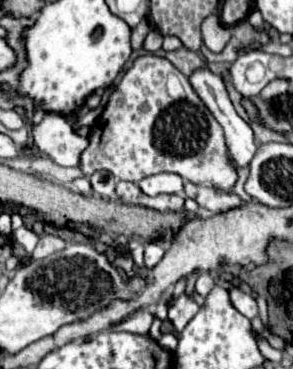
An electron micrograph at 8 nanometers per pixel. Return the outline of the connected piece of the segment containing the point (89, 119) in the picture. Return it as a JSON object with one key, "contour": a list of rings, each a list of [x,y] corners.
{"contour":[[[98,107],[94,110],[89,111],[83,116],[78,116],[76,123],[72,126],[74,131],[81,127],[92,127],[96,125],[98,117],[102,114],[103,107]]]}

